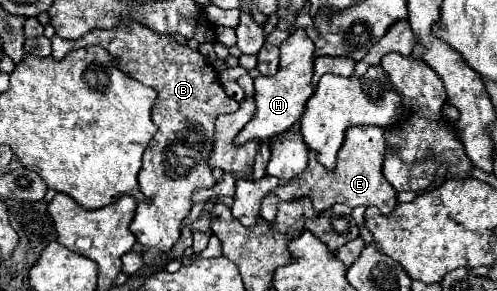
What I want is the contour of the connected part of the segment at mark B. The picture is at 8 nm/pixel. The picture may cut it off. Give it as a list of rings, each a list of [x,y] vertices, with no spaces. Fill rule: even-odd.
[[[129,23],[107,31],[91,31],[75,41],[53,35],[51,55],[61,60],[69,51],[91,45],[101,45],[107,49],[125,73],[157,91],[153,105],[153,123],[157,125],[157,133],[143,153],[143,167],[139,171],[139,189],[151,204],[138,203],[131,223],[133,235],[145,247],[143,269],[139,275],[151,275],[171,261],[167,259],[167,253],[171,253],[181,239],[181,223],[191,213],[193,191],[211,189],[215,185],[207,165],[215,119],[221,113],[235,113],[239,103],[223,91],[215,69],[205,63],[199,51],[191,51],[187,45],[179,45],[173,37],[161,37],[139,23]],[[169,153],[177,157],[191,157],[195,161],[169,161]]]

